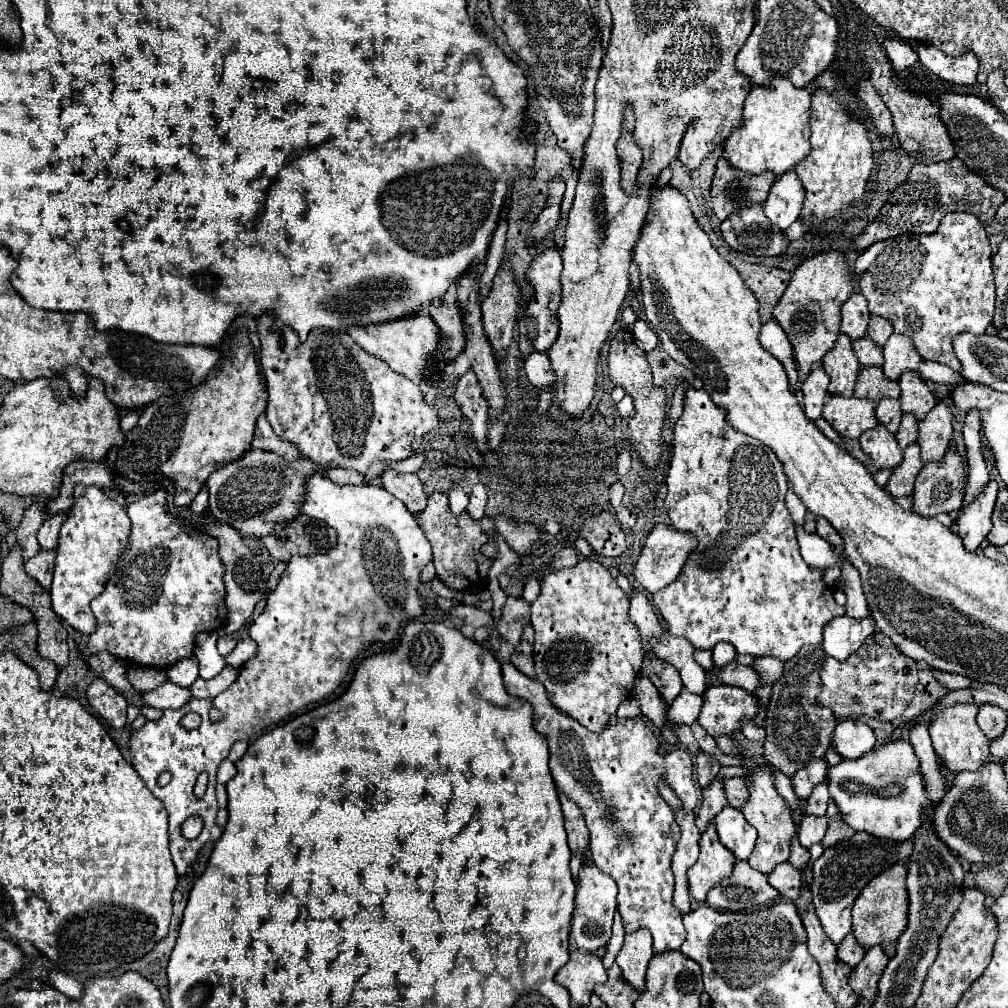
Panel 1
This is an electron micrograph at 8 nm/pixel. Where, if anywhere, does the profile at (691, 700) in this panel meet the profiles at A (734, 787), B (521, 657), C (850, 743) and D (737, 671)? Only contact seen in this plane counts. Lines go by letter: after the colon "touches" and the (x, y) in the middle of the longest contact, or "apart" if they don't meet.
A: apart
B: apart
C: apart
D: apart

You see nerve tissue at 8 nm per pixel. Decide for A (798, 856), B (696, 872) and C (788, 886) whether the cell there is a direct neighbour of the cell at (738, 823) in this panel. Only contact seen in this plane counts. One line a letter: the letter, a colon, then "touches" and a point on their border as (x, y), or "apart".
A: apart
B: touches (721, 842)
C: apart

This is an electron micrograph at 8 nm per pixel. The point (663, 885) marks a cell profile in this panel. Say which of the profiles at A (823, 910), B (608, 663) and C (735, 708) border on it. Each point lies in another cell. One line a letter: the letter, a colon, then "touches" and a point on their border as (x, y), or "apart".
A: apart
B: touches (566, 712)
C: apart

